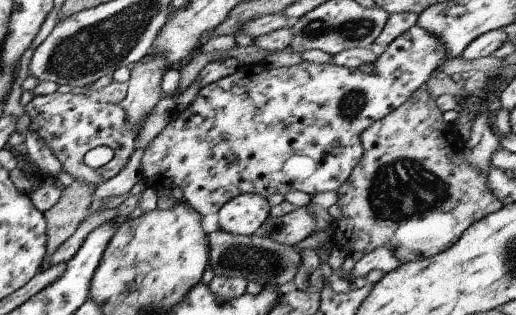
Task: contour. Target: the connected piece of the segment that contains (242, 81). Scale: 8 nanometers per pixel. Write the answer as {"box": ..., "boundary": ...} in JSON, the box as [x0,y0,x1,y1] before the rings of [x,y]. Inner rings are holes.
{"box":[140,24,446,216],"boundary":[[[415,24],[401,33],[395,40],[392,40],[384,50],[379,50],[379,56],[372,64],[373,72],[371,74],[363,73],[357,68],[345,68],[331,64],[319,64],[308,61],[301,61],[296,65],[289,67],[272,68],[269,64],[263,62],[240,64],[239,68],[220,81],[208,84],[206,87],[199,89],[195,99],[189,104],[187,110],[182,114],[176,113],[165,128],[151,140],[149,146],[144,150],[140,160],[141,177],[145,179],[146,186],[154,191],[163,188],[173,189],[175,186],[181,188],[183,192],[183,201],[189,207],[193,208],[201,216],[205,214],[215,214],[228,200],[239,196],[240,194],[260,194],[267,198],[271,194],[284,195],[289,190],[300,190],[305,194],[315,194],[327,190],[337,190],[338,186],[349,176],[351,170],[362,155],[362,144],[360,143],[360,134],[373,124],[376,120],[389,114],[394,108],[401,106],[404,100],[415,90],[423,87],[424,82],[428,79],[431,71],[437,68],[446,60],[446,50],[439,37],[426,31],[423,27]]]}

